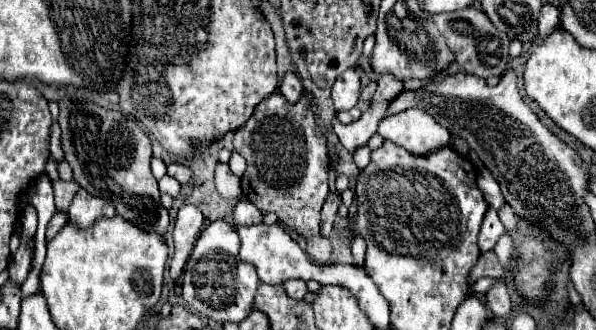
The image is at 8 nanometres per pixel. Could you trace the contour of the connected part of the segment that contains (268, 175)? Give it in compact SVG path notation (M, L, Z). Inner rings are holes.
M273 93L267 101L263 101L251 119L235 131L233 139L235 151L241 153L247 161L247 171L241 177L243 195L259 207L263 213L275 213L279 221L299 235L303 235L309 243L309 255L319 263L331 257L331 241L321 235L321 205L329 193L329 155L327 155L327 137L323 129L315 123L309 99L303 95L297 105L285 101L281 93Z

